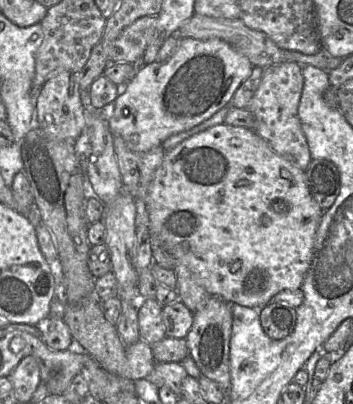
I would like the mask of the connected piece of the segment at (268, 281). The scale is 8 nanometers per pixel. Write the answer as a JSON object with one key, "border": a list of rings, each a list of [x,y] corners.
{"border":[[[225,123],[200,132],[165,152],[162,164],[148,188],[144,205],[151,229],[152,248],[153,243],[160,243],[178,262],[190,270],[210,295],[222,298],[228,303],[254,309],[267,305],[281,291],[301,289],[313,258],[316,233],[324,213],[310,194],[305,171],[276,154],[253,130]]]}

